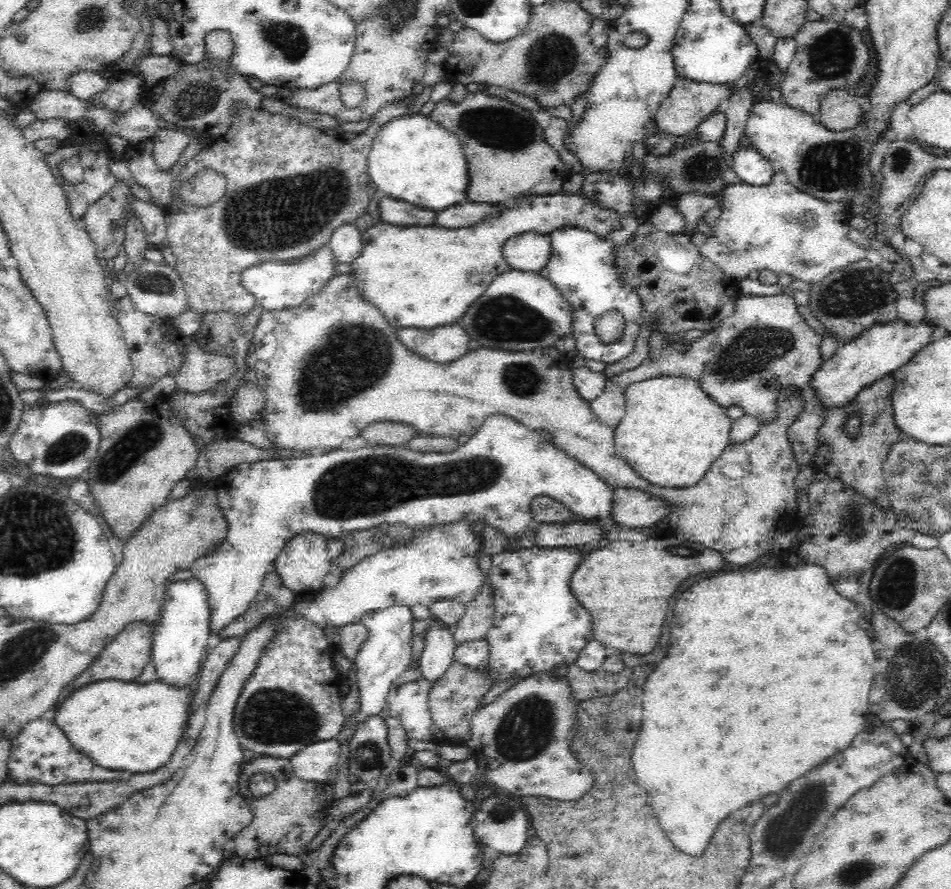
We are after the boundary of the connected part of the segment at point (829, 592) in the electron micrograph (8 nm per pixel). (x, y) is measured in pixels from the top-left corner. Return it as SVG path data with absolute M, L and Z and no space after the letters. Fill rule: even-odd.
M806 563L798 566L767 566L752 570L736 570L724 572L714 578L700 580L692 584L686 592L676 598L674 618L670 630L670 650L660 666L648 676L644 688L644 726L639 740L632 750L632 766L636 773L636 782L646 792L649 804L653 808L662 830L666 836L688 854L698 856L708 844L717 824L725 816L736 814L732 810L742 808L753 800L765 799L768 792L780 792L786 788L796 776L808 772L812 764L839 753L854 741L854 738L864 731L864 716L869 713L868 692L874 678L873 664L878 658L878 652L872 649L871 633L864 632L859 623L861 615L856 604L848 597L841 596L834 588L833 581L826 569L819 564Z

